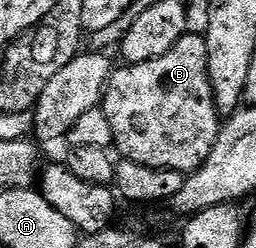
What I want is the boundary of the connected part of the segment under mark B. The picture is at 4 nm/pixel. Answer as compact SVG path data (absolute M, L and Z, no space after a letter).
M188 31L176 43L176 47L172 47L172 51L164 51L160 59L148 59L148 63L139 65L123 64L121 68L115 68L111 72L100 106L112 127L113 148L116 153L118 149L117 156L144 167L171 169L187 175L194 173L206 162L208 155L212 155L212 147L216 147L220 128L220 114L214 105L208 79L208 47L205 36Z

